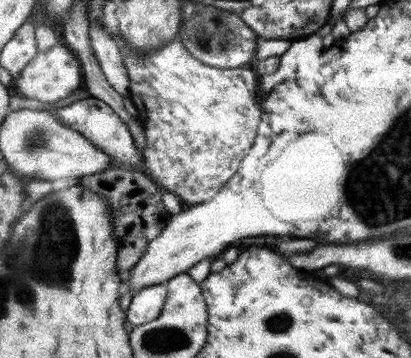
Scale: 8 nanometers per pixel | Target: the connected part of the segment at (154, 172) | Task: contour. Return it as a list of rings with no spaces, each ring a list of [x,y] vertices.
[[[119,34],[113,35],[113,39],[123,51],[130,80],[129,98],[138,111],[137,120],[144,127],[146,146],[139,169],[157,185],[179,197],[186,206],[213,199],[223,184],[233,177],[241,159],[253,145],[261,117],[261,107],[255,107],[259,105],[259,75],[253,66],[223,69],[207,65],[193,57],[179,38],[142,54],[133,51]]]

